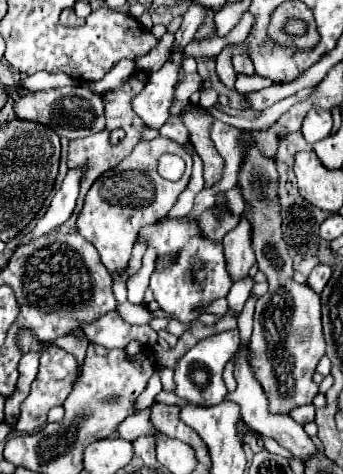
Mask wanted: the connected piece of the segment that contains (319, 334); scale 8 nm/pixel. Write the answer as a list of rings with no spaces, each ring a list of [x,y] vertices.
[[[249,150],[245,156],[245,162],[241,166],[239,174],[239,188],[245,198],[245,214],[253,224],[253,250],[257,256],[259,270],[265,272],[269,290],[265,296],[257,300],[255,306],[255,328],[251,336],[251,354],[255,354],[255,376],[259,384],[265,390],[265,396],[269,398],[269,412],[271,414],[289,414],[293,408],[311,404],[313,398],[319,394],[319,386],[311,382],[311,376],[315,372],[317,362],[325,354],[325,340],[323,340],[323,330],[321,330],[321,302],[319,294],[309,290],[307,284],[297,284],[293,280],[293,264],[287,252],[287,244],[283,242],[281,236],[281,216],[279,216],[279,196],[277,196],[277,184],[279,184],[279,174],[277,166],[271,158],[265,158],[257,150]]]

